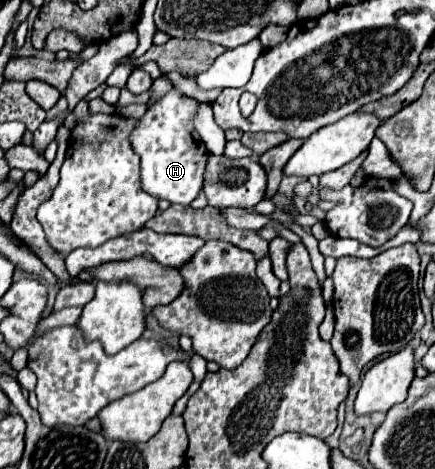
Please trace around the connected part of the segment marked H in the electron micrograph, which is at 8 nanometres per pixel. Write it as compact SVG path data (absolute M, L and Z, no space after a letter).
M174 88L148 108L148 112L136 122L130 134L130 144L142 162L142 190L172 204L190 204L202 190L208 152L194 128L196 104L198 102L194 98Z

